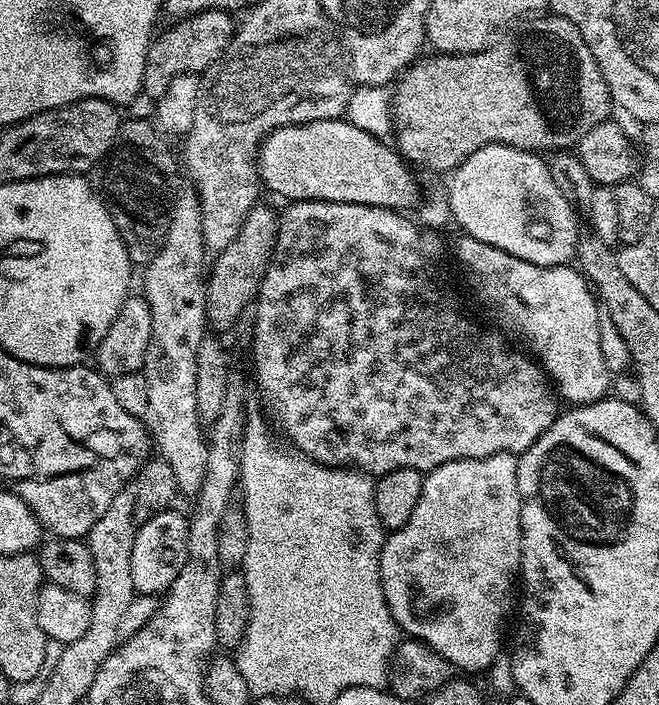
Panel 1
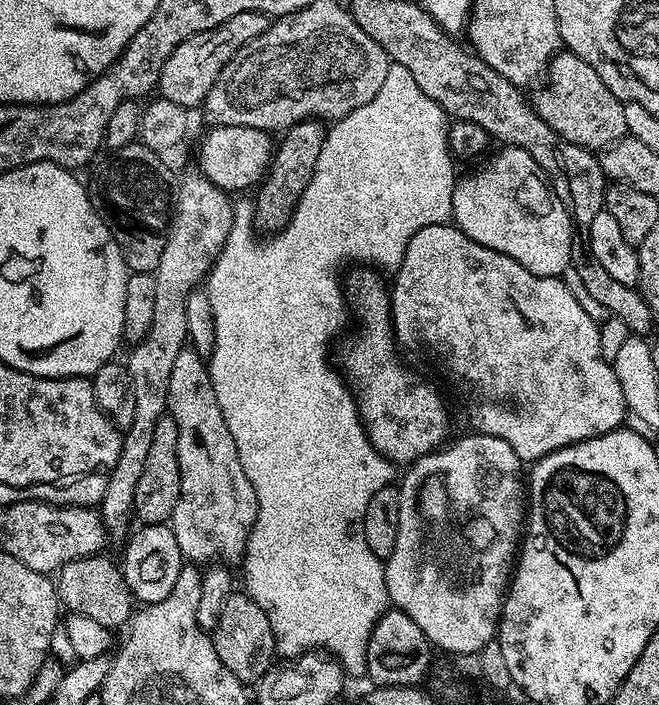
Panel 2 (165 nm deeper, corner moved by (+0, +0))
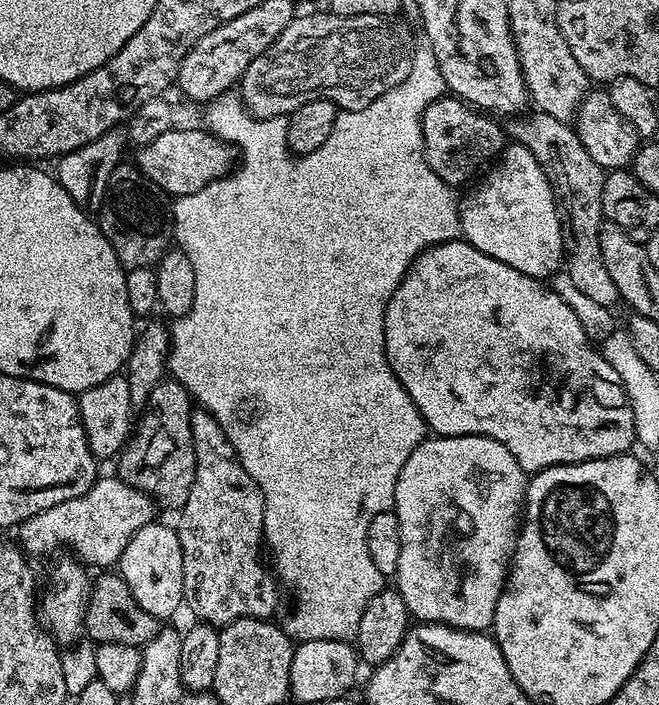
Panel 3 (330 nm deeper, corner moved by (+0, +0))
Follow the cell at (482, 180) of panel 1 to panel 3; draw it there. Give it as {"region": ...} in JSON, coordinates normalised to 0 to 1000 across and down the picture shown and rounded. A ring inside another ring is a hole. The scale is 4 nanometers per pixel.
{"region":[[[777,201],[759,217],[744,243],[706,284],[703,279],[697,285],[703,339],[731,355],[731,360],[744,360],[744,366],[756,366],[756,372],[768,372],[768,377],[792,389],[836,393],[857,367],[856,339],[844,277],[816,224],[798,207]]]}

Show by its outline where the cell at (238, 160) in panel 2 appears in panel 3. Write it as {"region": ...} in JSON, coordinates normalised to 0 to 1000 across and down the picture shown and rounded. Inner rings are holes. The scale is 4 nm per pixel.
{"region":[[[263,179],[252,190],[234,196],[234,201],[211,206],[208,216],[212,217],[203,223],[206,237],[235,261],[246,264],[246,270],[255,274],[256,279],[294,275],[320,255],[331,255],[354,243],[354,206],[344,199],[335,199],[323,187],[303,182]]]}

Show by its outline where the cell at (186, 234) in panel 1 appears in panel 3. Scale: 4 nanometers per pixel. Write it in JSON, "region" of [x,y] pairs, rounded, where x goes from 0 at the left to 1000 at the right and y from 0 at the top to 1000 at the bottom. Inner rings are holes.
{"region":[[[293,583],[288,610],[294,616],[297,671],[288,706],[270,726],[279,857],[291,861],[299,881],[323,888],[361,877],[417,875],[426,830],[408,801],[395,796],[395,772],[398,777],[402,770],[401,704],[319,586]]]}

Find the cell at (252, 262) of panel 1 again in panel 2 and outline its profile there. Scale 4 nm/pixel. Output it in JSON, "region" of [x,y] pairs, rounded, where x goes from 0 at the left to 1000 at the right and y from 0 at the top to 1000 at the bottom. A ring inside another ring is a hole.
{"region":[[[460,170],[436,183],[431,193],[417,206],[413,231],[395,257],[388,272],[388,296],[379,301],[387,328],[398,332],[417,332],[429,326],[443,312],[446,298],[470,258],[476,252],[476,241],[483,235],[483,218],[489,218],[495,182],[487,172]]]}

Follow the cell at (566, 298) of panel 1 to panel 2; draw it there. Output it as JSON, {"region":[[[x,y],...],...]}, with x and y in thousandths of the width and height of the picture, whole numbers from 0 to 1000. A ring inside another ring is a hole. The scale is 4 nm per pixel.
{"region":[[[681,315],[677,318],[660,318],[659,321],[640,321],[640,326],[634,326],[634,332],[628,332],[622,338],[622,343],[616,349],[616,360],[610,366],[607,379],[599,382],[598,391],[601,399],[592,403],[592,424],[595,427],[595,468],[601,472],[601,481],[608,489],[613,488],[639,488],[643,494],[651,494],[683,526],[692,533],[700,533],[707,543],[716,549],[716,601],[724,614],[736,618],[754,618],[762,621],[780,638],[780,644],[792,655],[812,655],[821,652],[824,647],[830,647],[833,641],[845,641],[850,635],[863,635],[868,630],[876,630],[879,624],[894,624],[903,618],[912,618],[921,613],[932,611],[933,607],[942,606],[950,596],[950,577],[947,574],[944,550],[939,546],[938,536],[933,533],[930,518],[910,502],[910,467],[906,455],[895,451],[895,445],[889,445],[889,440],[883,440],[883,434],[877,434],[877,423],[871,423],[871,417],[865,417],[860,401],[854,396],[842,391],[812,391],[804,389],[804,383],[798,383],[792,377],[786,377],[786,372],[780,372],[780,366],[774,366],[768,360],[762,360],[756,355],[744,355],[737,349],[731,349],[725,343],[719,343],[712,335],[707,333],[701,325],[692,322],[690,316]]]}

